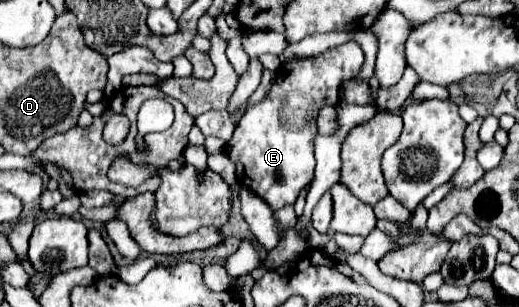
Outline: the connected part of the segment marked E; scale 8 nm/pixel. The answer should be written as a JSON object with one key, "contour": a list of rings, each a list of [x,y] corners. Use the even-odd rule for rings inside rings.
{"contour":[[[346,42],[318,56],[296,58],[286,62],[266,94],[266,98],[248,108],[234,130],[226,154],[236,164],[238,180],[260,194],[272,210],[294,204],[302,186],[314,178],[314,138],[318,134],[316,118],[326,100],[336,100],[340,86],[356,78],[364,64],[364,52],[358,42]]]}

